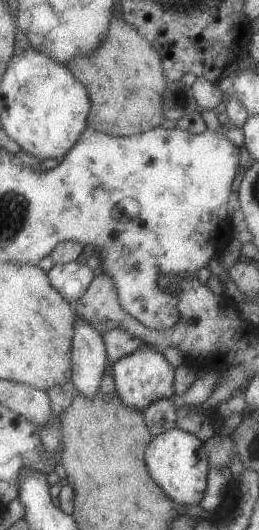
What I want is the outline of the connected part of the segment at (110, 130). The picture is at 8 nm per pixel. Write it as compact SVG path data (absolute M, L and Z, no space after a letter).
M113 17L109 24L109 34L105 42L99 46L99 50L91 52L89 56L79 56L69 62L73 76L86 86L91 100L91 110L87 117L87 127L114 137L126 137L143 134L152 128L159 127L163 116L163 92L167 86L167 78L164 74L161 57L150 42L139 36L139 31L125 19Z

